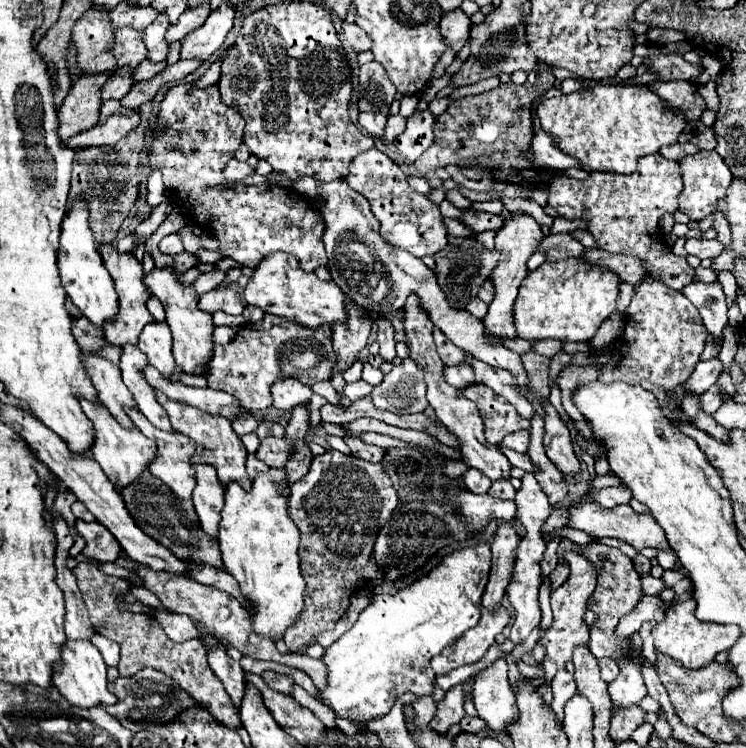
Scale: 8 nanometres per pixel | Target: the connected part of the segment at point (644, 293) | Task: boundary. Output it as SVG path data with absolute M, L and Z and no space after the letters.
M649 277L635 287L631 305L625 311L625 337L617 349L619 365L605 365L599 381L625 381L629 385L649 381L673 391L673 387L687 381L693 373L705 341L707 329L701 325L701 317L691 301L681 291L669 289L663 281Z

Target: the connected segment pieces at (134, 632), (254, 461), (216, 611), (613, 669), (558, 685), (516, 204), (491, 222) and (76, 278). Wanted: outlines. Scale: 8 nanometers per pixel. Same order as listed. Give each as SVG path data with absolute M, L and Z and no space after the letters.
M79 563L73 569L73 575L77 577L77 585L83 593L83 603L87 605L87 611L89 611L95 631L107 639L113 639L121 647L121 659L117 665L121 677L131 677L145 667L157 669L157 671L165 673L167 677L171 677L183 691L187 691L203 709L207 709L215 717L217 723L221 723L229 729L241 727L239 711L235 709L233 701L225 693L225 687L221 685L221 681L217 681L215 673L211 673L207 659L205 659L207 657L205 647L201 645L199 639L175 643L165 635L161 625L155 621L155 617L143 615L143 613L121 613L117 609L117 603L121 601L119 595L123 595L129 589L127 581L109 577L91 563Z
M249 453L249 455L247 455L247 475L249 475L251 479L253 479L259 471L267 471L267 469L269 469L269 467L267 467L263 461L259 461L255 453Z
M139 567L137 575L145 581L145 587L155 593L159 597L159 601L173 613L183 613L189 615L193 621L203 621L203 625L207 625L217 637L225 637L235 649L239 649L245 657L251 659L263 659L263 661L275 661L279 665L287 665L293 669L299 669L303 673L307 673L311 677L311 681L315 683L317 689L323 689L327 683L327 671L321 659L313 659L307 655L297 655L297 653L285 653L281 655L275 647L273 641L265 641L265 637L257 637L257 633L253 633L253 625L249 625L249 611L243 609L243 605L231 597L229 593L223 593L215 587L207 587L201 585L189 577L175 577L171 573L155 573L147 567Z
M603 657L603 659L599 659L599 667L601 667L601 677L609 683L609 681L613 681L615 677L617 677L617 673L619 673L619 665L617 665L617 661L613 661L613 657Z
M567 669L557 671L557 675L551 679L551 689L553 689L551 707L557 713L557 723L562 725L565 703L577 693L577 687L575 687L575 681L573 681L573 673L569 673Z
M501 199L507 207L507 211L523 211L531 216L539 223L541 226L551 227L554 221L554 218L547 215L544 209L538 205L534 200L525 200L525 199Z
M467 209L463 213L461 221L467 227L471 227L475 233L481 233L481 231L497 231L505 223L505 219L499 217L499 215L491 215L491 213L485 213L485 211L471 211L471 209Z
M77 199L71 209L65 213L61 221L61 237L57 245L57 267L61 283L71 297L71 301L81 309L81 313L95 325L105 325L107 319L113 319L117 315L117 293L113 279L109 277L109 271L105 269L101 255L97 251L93 231L89 227L89 213L87 203L83 199Z

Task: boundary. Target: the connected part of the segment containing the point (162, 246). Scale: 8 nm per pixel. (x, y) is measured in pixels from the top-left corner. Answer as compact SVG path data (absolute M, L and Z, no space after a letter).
M167 235L159 243L159 251L165 255L177 255L183 251L183 241L179 235Z

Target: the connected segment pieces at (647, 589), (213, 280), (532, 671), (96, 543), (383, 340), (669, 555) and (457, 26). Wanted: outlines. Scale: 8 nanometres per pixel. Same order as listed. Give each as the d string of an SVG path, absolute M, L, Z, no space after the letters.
M651 575L643 577L643 595L655 595L655 593L661 593L665 589L665 583L661 579L655 579Z
M217 269L217 271L213 271L213 273L203 273L203 275L193 283L193 287L195 287L195 293L197 293L197 295L203 295L203 293L219 287L223 281L225 281L225 271Z
M520 661L518 663L518 669L523 677L527 678L540 677L543 679L545 678L544 670L541 664L538 664L537 667L531 667L529 665L526 665L524 662Z
M77 521L75 529L85 537L87 545L83 549L83 555L95 561L117 561L121 555L121 545L117 545L117 539L105 529L101 523L85 523Z
M377 317L377 341L381 345L381 357L385 361L393 361L395 359L395 339L393 339L393 323L383 319L383 317Z
M669 549L669 551L659 551L657 553L657 561L659 561L659 565L663 567L663 569L673 569L675 567L675 563L677 563L677 555Z
M461 9L445 13L441 19L441 25L439 25L445 45L449 49L453 49L455 53L459 53L463 49L465 41L469 39L469 27L471 27L471 21Z

